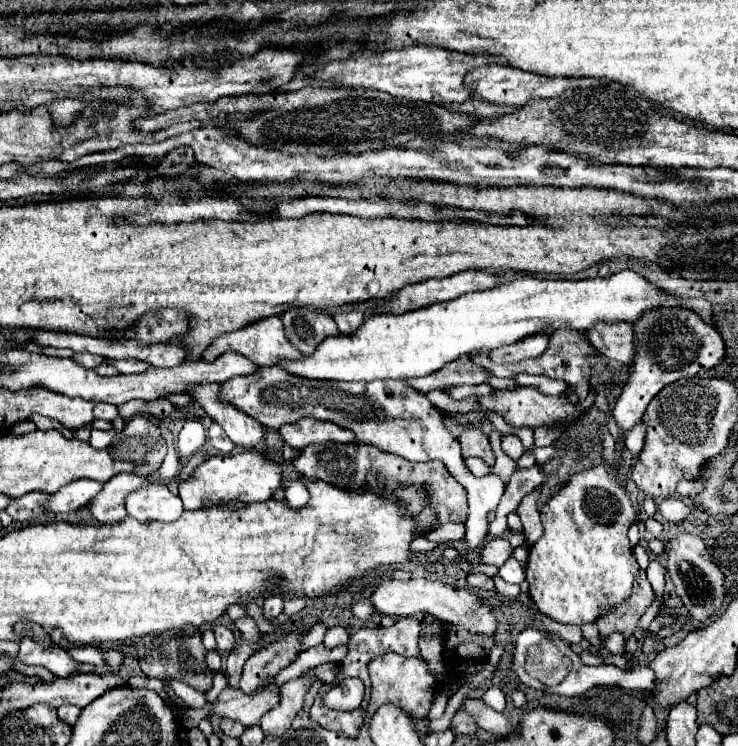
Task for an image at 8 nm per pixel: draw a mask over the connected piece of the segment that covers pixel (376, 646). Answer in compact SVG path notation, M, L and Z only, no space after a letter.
M399 618L395 620L393 626L389 628L361 628L357 630L351 638L349 638L349 654L343 658L341 662L341 674L339 680L343 678L361 678L365 684L365 696L369 696L369 676L367 676L367 662L371 662L373 658L385 654L385 652L397 652L401 656L419 656L419 648L417 648L417 636L421 632L421 622L417 618Z

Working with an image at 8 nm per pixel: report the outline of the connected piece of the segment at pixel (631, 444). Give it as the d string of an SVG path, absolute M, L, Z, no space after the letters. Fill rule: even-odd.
M639 422L639 424L635 424L631 432L627 432L625 446L629 448L629 452L631 452L631 456L633 456L633 458L641 452L641 448L643 448L643 438L645 438L645 436L643 436L643 424L641 424L641 422Z

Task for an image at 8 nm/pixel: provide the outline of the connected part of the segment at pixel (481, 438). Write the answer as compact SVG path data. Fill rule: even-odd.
M465 428L459 444L461 444L463 460L469 458L469 456L477 456L477 458L483 458L487 466L495 464L495 456L491 452L489 438L485 436L485 432L481 428Z

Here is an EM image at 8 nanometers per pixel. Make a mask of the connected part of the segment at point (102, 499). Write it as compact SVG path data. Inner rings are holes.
M119 474L113 476L107 484L103 484L103 490L95 500L91 500L91 512L93 516L103 524L117 524L127 516L125 510L125 498L127 494L145 488L153 482L151 476L131 476L131 474Z

